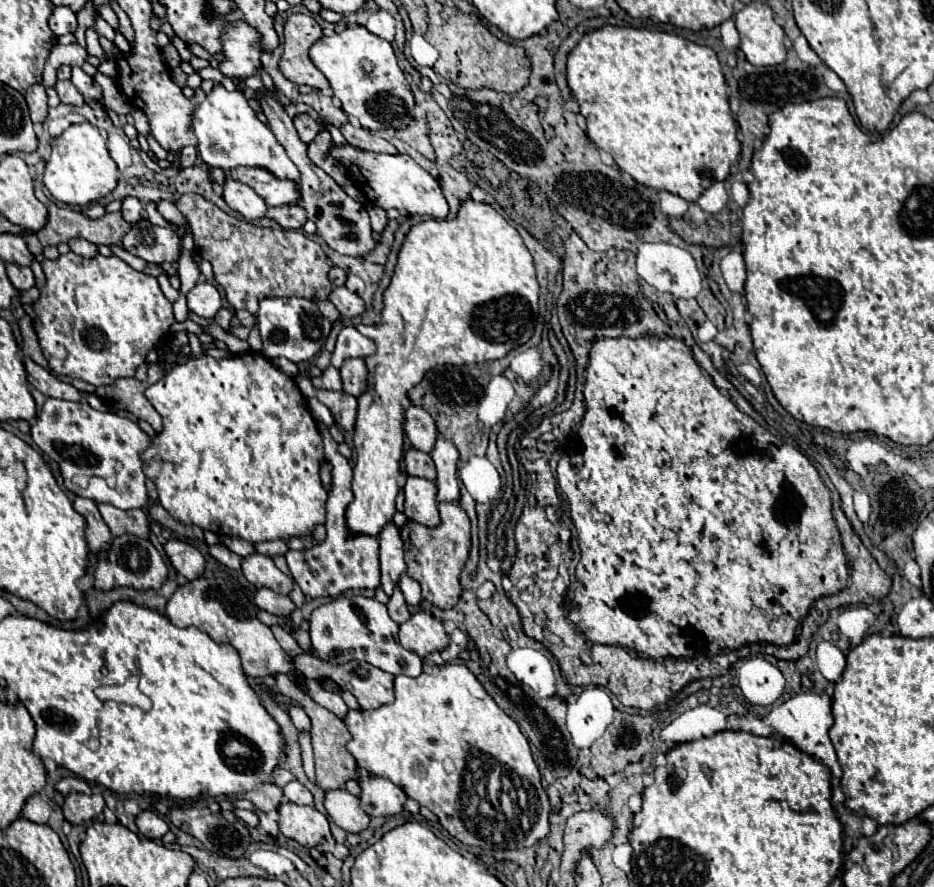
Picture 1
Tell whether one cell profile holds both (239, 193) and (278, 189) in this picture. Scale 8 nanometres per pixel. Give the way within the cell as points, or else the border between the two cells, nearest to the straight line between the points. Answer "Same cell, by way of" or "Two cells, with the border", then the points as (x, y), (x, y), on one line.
Two cells, with the border (229, 176), (239, 182), (243, 182), (247, 186), (251, 186), (265, 200), (268, 207)

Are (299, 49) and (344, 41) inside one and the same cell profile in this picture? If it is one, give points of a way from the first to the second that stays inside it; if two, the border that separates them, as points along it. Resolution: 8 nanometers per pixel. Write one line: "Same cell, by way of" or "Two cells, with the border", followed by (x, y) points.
Two cells, with the border (324, 36), (313, 44), (309, 54), (313, 64), (323, 72), (325, 78), (329, 81), (330, 87)

